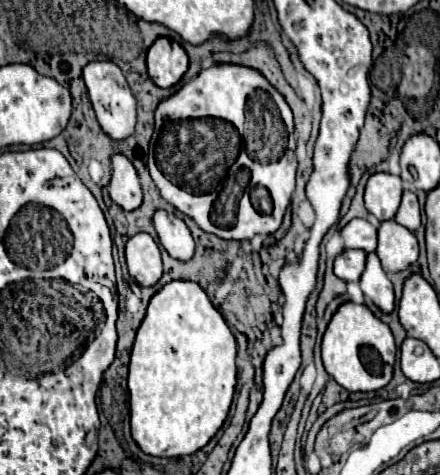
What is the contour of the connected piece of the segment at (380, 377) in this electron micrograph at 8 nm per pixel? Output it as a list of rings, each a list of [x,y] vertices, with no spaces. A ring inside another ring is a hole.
[[[344,301],[332,315],[322,337],[322,361],[328,375],[348,391],[378,391],[392,379],[394,359],[396,343],[390,327],[364,303]]]

